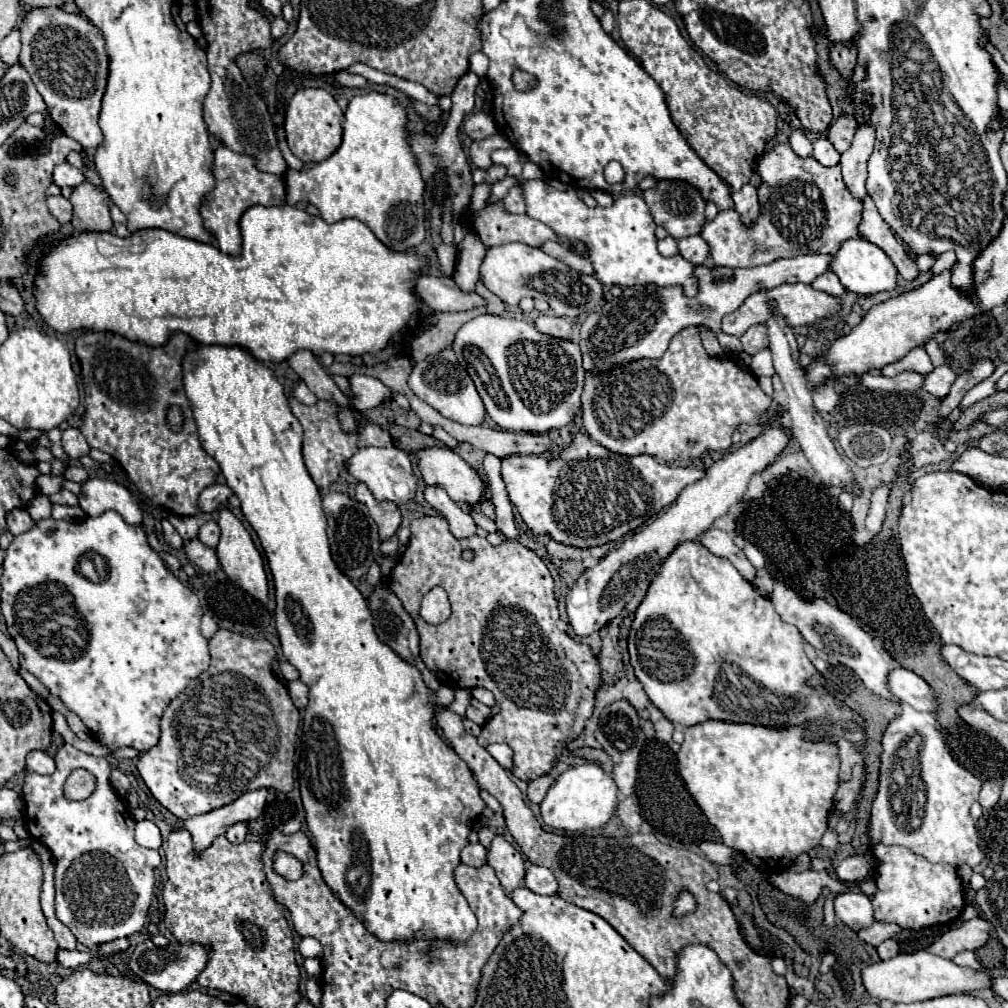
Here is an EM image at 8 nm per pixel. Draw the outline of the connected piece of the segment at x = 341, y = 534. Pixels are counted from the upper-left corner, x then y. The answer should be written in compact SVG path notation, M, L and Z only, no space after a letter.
M326 493L322 499L322 507L328 517L328 539L330 539L330 551L334 563L350 581L362 579L368 573L368 567L380 555L380 539L378 539L376 523L372 521L368 509L360 503L358 503L358 517L356 517L356 501L344 493Z

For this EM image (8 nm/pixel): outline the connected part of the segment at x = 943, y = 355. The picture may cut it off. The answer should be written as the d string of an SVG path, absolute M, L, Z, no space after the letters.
M928 341L928 343L924 345L924 349L926 349L926 353L930 355L934 367L940 367L940 365L944 365L944 363L948 361L948 353L946 353L936 341Z

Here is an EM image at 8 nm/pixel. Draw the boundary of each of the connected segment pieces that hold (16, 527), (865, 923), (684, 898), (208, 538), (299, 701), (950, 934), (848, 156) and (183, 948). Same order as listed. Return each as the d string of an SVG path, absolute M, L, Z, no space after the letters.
M12 509L6 519L8 519L8 531L12 535L26 533L28 529L32 529L32 525L36 525L36 521L28 515L26 509Z
M864 893L838 895L834 901L834 909L836 909L838 919L856 933L860 929L870 927L876 921L870 897L866 897Z
M682 893L682 895L678 897L678 901L676 901L674 915L684 915L684 913L688 913L688 911L694 911L694 907L696 907L694 897L692 897L690 893Z
M208 521L200 527L200 533L198 533L198 539L208 545L208 547L216 547L218 541L220 541L220 527L216 521Z
M296 679L296 681L288 681L286 687L288 687L288 693L290 693L294 705L298 709L304 709L308 705L308 686Z
M974 917L964 921L960 927L954 927L942 934L938 941L934 941L928 951L934 955L940 955L944 959L952 959L960 951L976 951L980 949L988 937L990 937L992 925L988 925L986 919Z
M862 123L860 131L856 133L856 137L852 141L852 147L846 153L842 153L842 159L840 159L843 179L848 183L848 189L858 199L866 197L866 189L864 189L866 163L868 163L868 159L872 155L874 139L876 139L874 127L868 125L868 123Z
M146 939L144 943L136 945L130 957L130 971L140 977L142 981L146 981L150 987L166 991L166 993L178 993L188 989L196 977L204 971L204 965L208 963L208 953L210 949L204 945L196 945L196 943L168 943L166 947L156 947L150 939Z

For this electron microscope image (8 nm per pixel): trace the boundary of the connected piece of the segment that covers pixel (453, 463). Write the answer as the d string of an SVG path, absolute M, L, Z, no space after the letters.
M448 447L418 451L418 467L424 481L446 489L452 501L478 505L484 497L484 479L480 473Z

